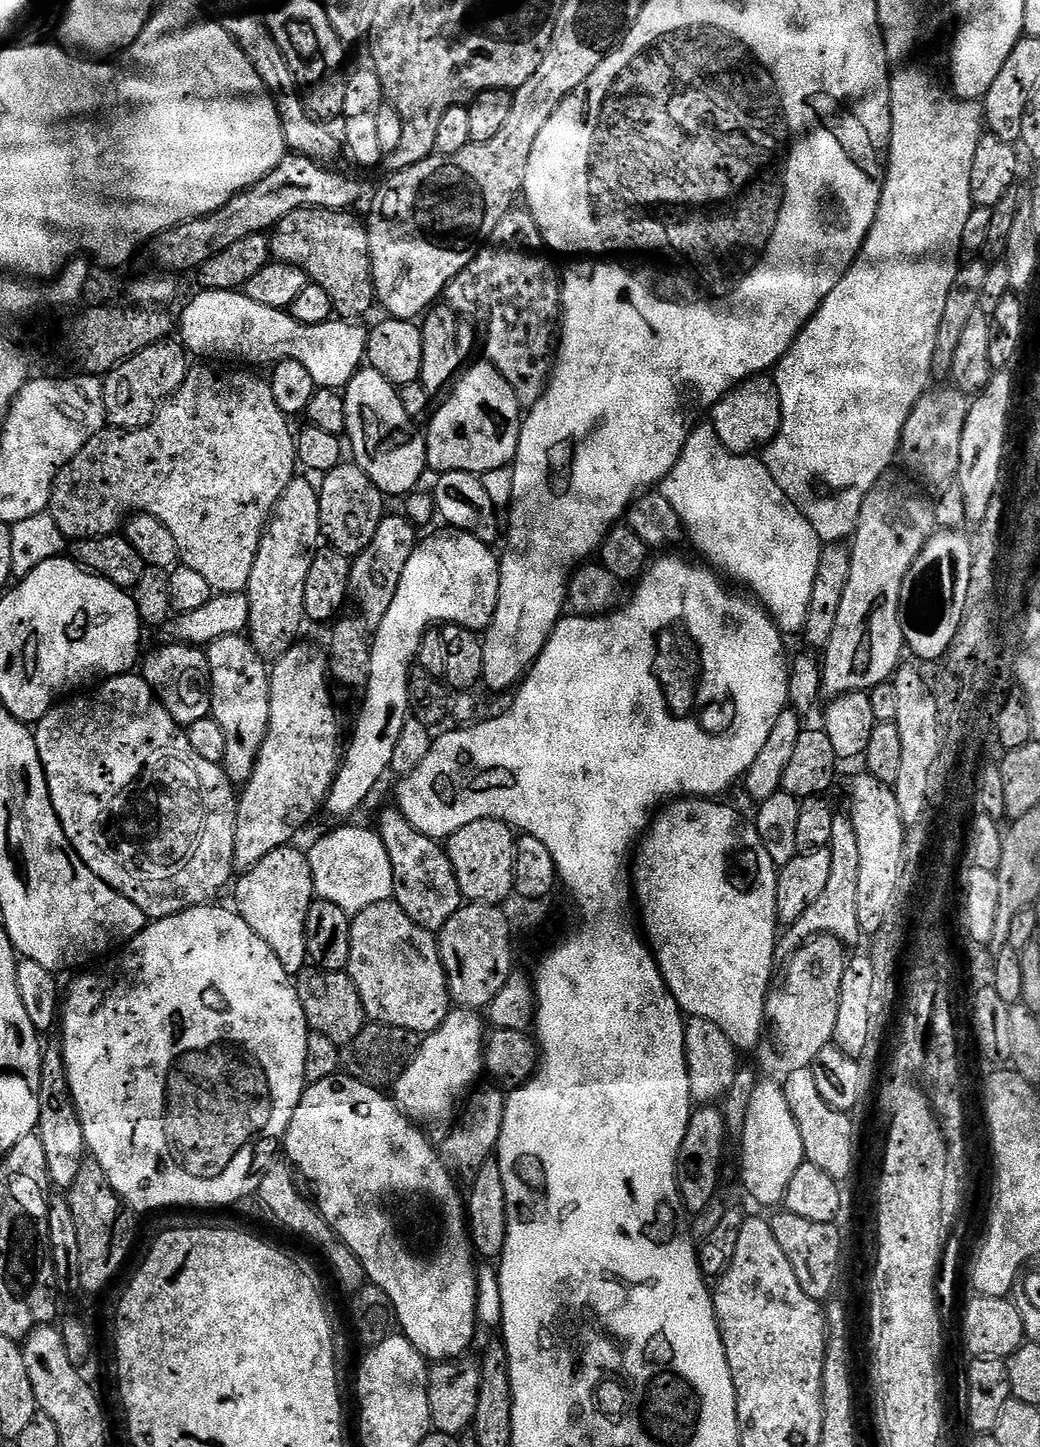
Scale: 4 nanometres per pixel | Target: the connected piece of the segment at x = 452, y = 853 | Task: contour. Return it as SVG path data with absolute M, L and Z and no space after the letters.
M500 820L470 822L470 826L462 826L462 830L447 837L446 851L458 878L460 895L465 901L500 906L508 895L513 895L517 839L517 833Z

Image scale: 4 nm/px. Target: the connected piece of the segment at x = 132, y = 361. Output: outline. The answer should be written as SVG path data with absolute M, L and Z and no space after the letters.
M161 342L142 350L136 356L129 356L103 377L104 385L104 418L113 429L131 430L144 428L156 417L156 410L186 382L186 374L190 367L189 357L179 343Z

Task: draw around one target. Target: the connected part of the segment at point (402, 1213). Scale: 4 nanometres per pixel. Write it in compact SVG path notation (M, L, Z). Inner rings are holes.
M337 1074L327 1076L318 1082L305 1087L302 1098L298 1102L298 1110L294 1110L294 1118L290 1118L288 1131L282 1137L282 1145L288 1151L287 1159L297 1173L301 1172L312 1183L312 1192L316 1195L315 1207L324 1221L330 1225L341 1242L348 1247L360 1261L364 1263L364 1275L371 1283L384 1291L390 1298L395 1323L404 1337L424 1355L429 1362L451 1362L463 1357L464 1352L472 1344L476 1336L476 1264L474 1249L468 1231L466 1219L466 1200L456 1189L457 1181L444 1163L441 1153L432 1149L432 1144L419 1132L417 1125L402 1111L391 1095L379 1088L371 1088L358 1082L353 1076Z

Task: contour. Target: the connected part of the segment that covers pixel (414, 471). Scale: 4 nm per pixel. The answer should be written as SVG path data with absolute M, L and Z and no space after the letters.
M368 368L356 373L342 395L346 406L346 444L352 447L351 459L389 497L409 495L428 468L428 446L425 437L412 429L414 421L402 410L399 391L389 380Z

